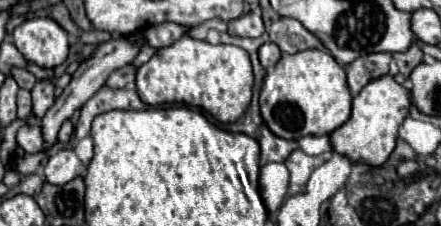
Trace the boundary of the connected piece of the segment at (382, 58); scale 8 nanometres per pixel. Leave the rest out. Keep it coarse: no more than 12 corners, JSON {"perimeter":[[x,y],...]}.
{"perimeter":[[365,54],[347,66],[347,84],[357,94],[387,76],[391,54]]}

